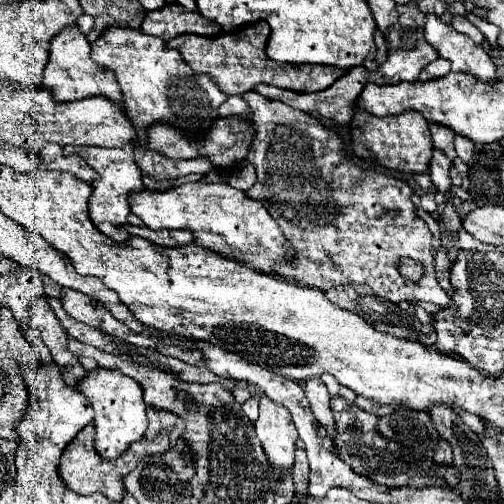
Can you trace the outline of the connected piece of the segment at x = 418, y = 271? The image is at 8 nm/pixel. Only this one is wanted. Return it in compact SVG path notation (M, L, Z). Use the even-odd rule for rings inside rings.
M401 257L399 263L397 263L397 267L399 267L401 277L405 277L405 279L409 279L409 281L415 281L415 283L419 283L421 277L425 275L425 267L423 267L421 263L413 261L413 259L405 259L405 257Z

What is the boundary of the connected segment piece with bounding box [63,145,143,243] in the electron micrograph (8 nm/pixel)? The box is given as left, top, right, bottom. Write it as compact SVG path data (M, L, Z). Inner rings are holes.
M69 145L63 147L65 153L77 153L81 155L91 169L97 171L97 179L91 183L93 193L89 199L89 217L93 221L93 225L107 235L109 239L117 241L117 243L127 243L129 241L129 233L125 231L123 225L127 225L127 215L131 213L129 207L129 193L137 193L143 189L142 174L135 159L133 159L133 147L125 147L125 149L103 149L103 147L77 147L77 145Z

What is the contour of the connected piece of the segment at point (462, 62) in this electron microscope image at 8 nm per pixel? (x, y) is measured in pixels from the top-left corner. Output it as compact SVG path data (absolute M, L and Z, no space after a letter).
M435 13L425 15L425 39L433 49L439 53L439 57L445 57L451 61L451 71L471 73L481 81L493 81L497 79L495 65L491 57L485 53L485 49L467 35L455 31L451 23L441 21Z

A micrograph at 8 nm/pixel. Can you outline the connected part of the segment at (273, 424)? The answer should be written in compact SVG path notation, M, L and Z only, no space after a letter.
M261 395L255 431L271 465L283 473L289 471L293 467L297 439L297 429L293 427L289 411L283 405L273 403L267 395Z

